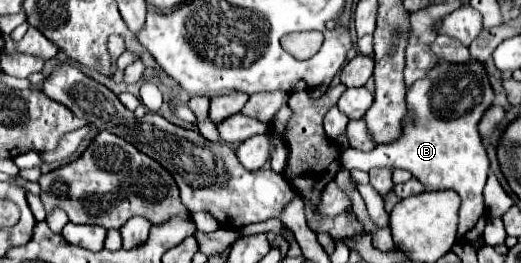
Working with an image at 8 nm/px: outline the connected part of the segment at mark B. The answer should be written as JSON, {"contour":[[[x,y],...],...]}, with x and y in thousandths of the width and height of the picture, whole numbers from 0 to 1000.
{"contour":[[[900,224],[896,240],[843,232],[820,270],[820,293],[797,308],[781,338],[781,445],[774,506],[750,544],[724,551],[716,574],[666,567],[655,582],[662,643],[777,643],[812,688],[820,726],[869,719],[885,749],[881,802],[881,916],[927,932],[927,871],[935,802],[927,772],[927,711],[939,665],[939,597],[919,521],[919,460],[946,399],[950,354],[939,316],[935,262],[923,232]]]}

